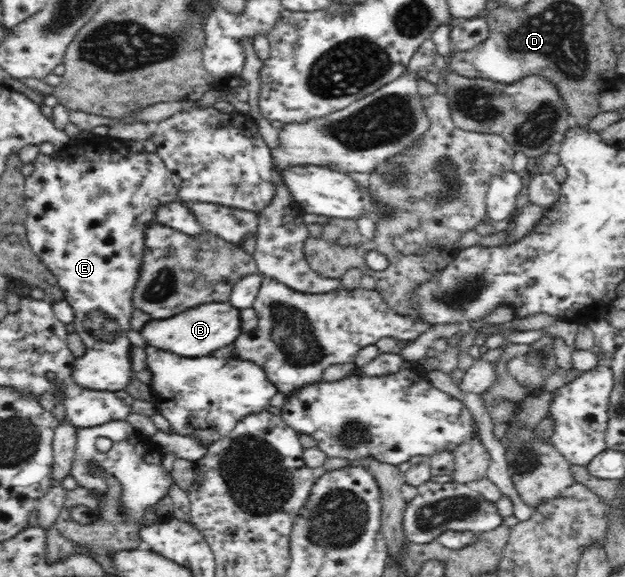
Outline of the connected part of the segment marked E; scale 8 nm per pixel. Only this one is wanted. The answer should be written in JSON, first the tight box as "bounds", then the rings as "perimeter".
{"bounds":[24,135,179,392],"perimeter":[[[92,135],[88,138],[73,139],[71,146],[66,146],[64,149],[58,150],[59,156],[43,155],[34,161],[35,169],[26,178],[24,184],[24,199],[26,206],[25,227],[27,230],[27,238],[33,252],[43,261],[43,264],[57,277],[59,288],[63,291],[64,299],[71,305],[75,311],[74,321],[71,322],[71,330],[75,330],[75,334],[82,338],[83,344],[86,346],[86,351],[76,359],[73,365],[71,376],[73,381],[84,389],[102,390],[117,392],[117,390],[125,391],[125,386],[129,386],[129,382],[135,379],[135,374],[132,372],[131,363],[131,346],[127,333],[131,330],[131,313],[133,312],[133,290],[139,278],[141,270],[141,262],[143,262],[146,232],[145,230],[155,224],[155,210],[161,204],[175,202],[179,200],[177,189],[171,180],[170,174],[167,171],[166,165],[161,161],[161,158],[151,152],[132,152],[130,148],[121,139],[115,139],[106,136]]]}

